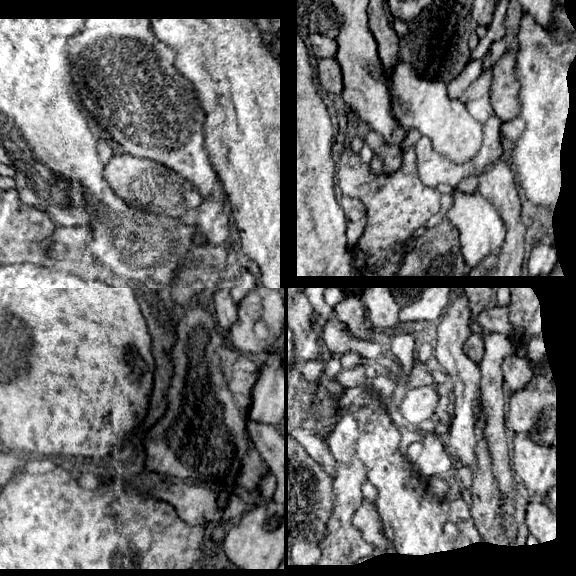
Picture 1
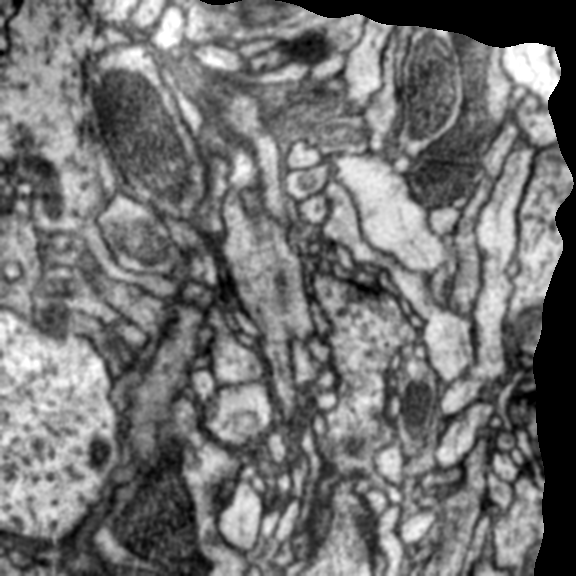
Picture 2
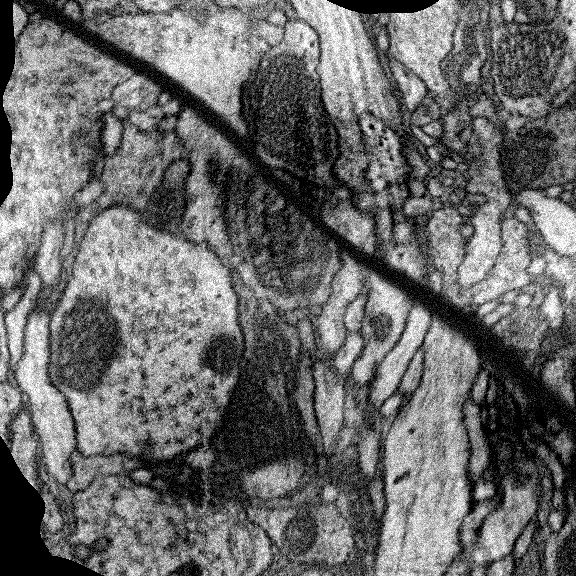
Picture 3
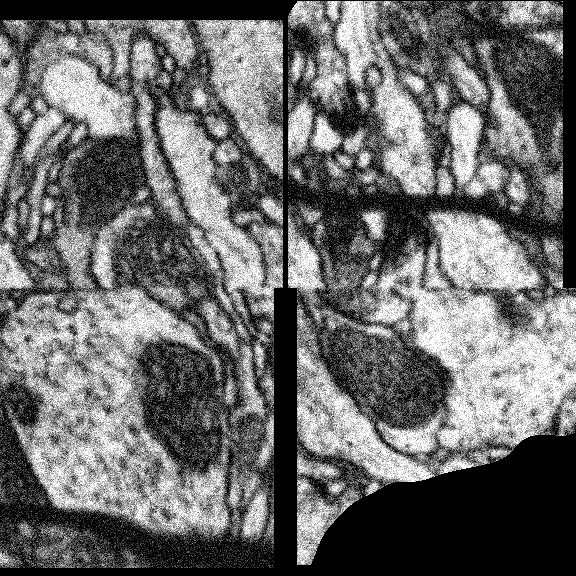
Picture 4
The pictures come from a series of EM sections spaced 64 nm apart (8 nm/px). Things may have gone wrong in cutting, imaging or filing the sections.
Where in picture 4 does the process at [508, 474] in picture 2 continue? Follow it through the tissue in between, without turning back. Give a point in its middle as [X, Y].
[301, 273]

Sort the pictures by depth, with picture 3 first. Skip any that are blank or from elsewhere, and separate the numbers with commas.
3, 4, 1, 2

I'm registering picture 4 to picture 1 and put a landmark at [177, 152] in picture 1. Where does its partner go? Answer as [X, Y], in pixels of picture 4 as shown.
[340, 329]

